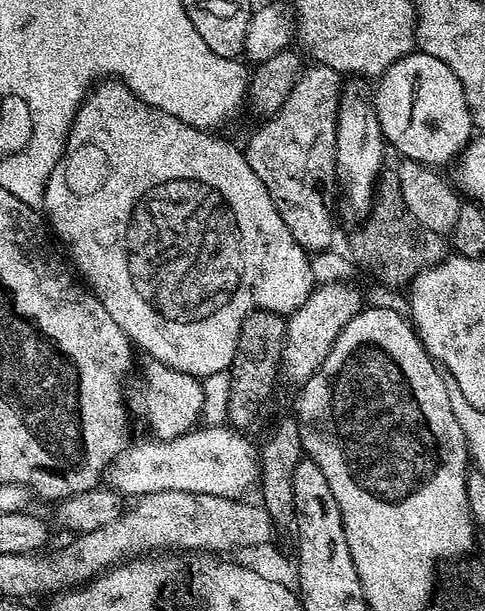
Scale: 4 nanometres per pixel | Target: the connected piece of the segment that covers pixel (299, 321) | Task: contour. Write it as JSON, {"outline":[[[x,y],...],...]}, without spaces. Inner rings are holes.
{"outline":[[[349,282],[335,284],[317,284],[312,294],[299,306],[299,310],[289,313],[285,322],[285,345],[281,355],[280,375],[285,376],[294,386],[300,386],[323,366],[323,358],[331,354],[331,346],[335,346],[335,338],[355,318],[363,308],[363,292],[352,288]]]}

